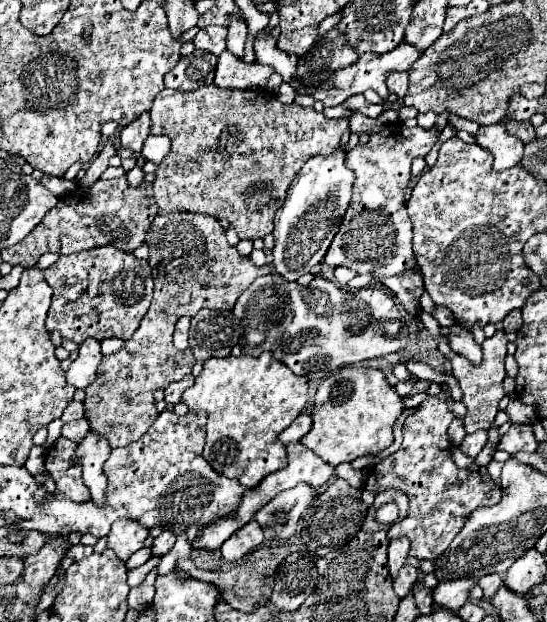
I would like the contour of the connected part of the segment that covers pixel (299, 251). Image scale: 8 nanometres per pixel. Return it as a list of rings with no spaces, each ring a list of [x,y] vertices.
[[[336,147],[326,157],[318,155],[308,159],[302,171],[298,171],[298,177],[294,177],[288,189],[288,197],[274,217],[274,269],[288,281],[296,281],[314,265],[322,263],[334,235],[340,229],[344,213],[350,205],[352,185],[356,179],[354,171],[346,167],[344,159],[346,151],[342,147]]]

